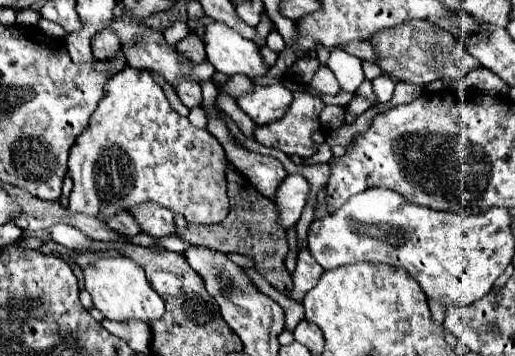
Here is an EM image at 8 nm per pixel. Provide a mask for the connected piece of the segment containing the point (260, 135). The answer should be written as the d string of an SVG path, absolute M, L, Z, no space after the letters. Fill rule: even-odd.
M293 93L293 105L287 115L271 125L255 127L255 139L265 147L281 149L287 155L299 155L303 159L311 157L317 147L313 145L311 133L321 129L319 113L325 107L319 97L309 93Z

